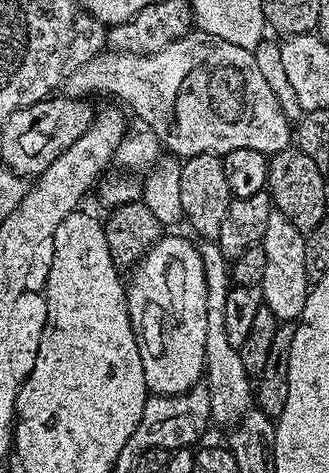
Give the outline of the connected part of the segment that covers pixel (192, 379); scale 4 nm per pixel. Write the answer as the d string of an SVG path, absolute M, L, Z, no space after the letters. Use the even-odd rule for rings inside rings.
M163 235L139 264L134 265L126 284L126 305L144 366L144 382L155 396L184 394L203 379L206 359L204 338L208 338L208 286L204 278L204 262L198 253L199 245L182 236Z

